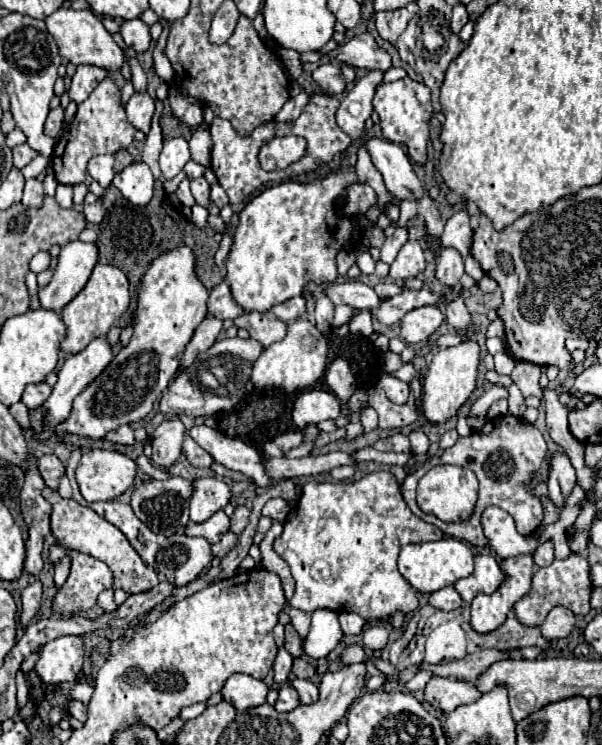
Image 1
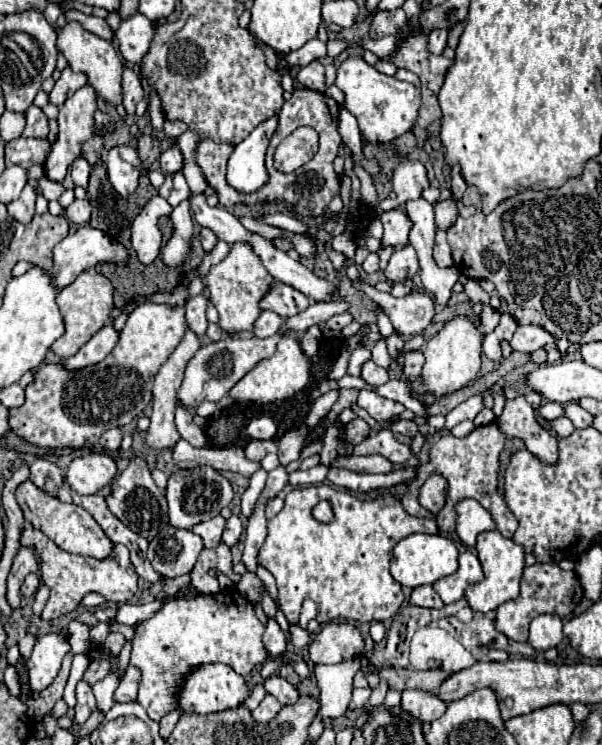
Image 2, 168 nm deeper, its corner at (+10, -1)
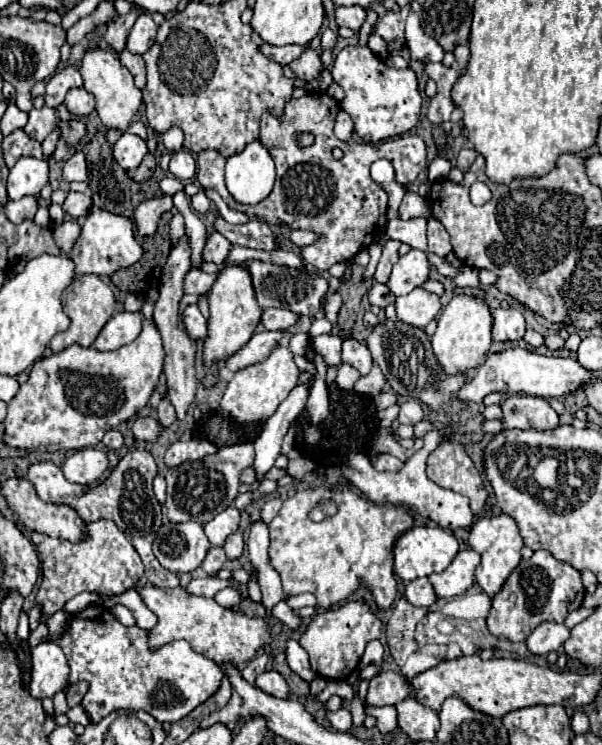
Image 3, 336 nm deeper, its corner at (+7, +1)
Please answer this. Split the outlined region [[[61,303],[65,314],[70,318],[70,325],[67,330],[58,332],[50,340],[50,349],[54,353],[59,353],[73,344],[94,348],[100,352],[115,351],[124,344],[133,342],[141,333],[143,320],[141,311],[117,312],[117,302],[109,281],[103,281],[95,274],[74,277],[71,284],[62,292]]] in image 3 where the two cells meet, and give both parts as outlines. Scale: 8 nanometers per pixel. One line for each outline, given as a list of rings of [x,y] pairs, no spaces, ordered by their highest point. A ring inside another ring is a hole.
[[[95,274],[74,277],[62,292],[61,303],[65,314],[70,318],[70,325],[67,330],[58,332],[50,340],[50,349],[54,353],[59,353],[73,344],[84,348],[92,346],[111,315],[117,312],[117,302],[109,281],[103,281]]]
[[[125,311],[114,313],[103,326],[90,348],[100,352],[109,352],[118,350],[124,344],[133,342],[141,333],[142,320],[141,311],[135,313]]]

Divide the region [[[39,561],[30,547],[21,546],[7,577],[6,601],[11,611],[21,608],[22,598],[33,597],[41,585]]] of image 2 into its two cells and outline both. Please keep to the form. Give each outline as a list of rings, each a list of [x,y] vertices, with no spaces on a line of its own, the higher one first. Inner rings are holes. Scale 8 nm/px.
[[[21,546],[16,553],[7,577],[6,601],[12,612],[21,608],[22,583],[25,576],[31,573],[39,573],[38,557],[30,547]]]
[[[31,573],[25,576],[21,587],[21,593],[24,598],[33,597],[41,585],[41,579],[37,573]]]

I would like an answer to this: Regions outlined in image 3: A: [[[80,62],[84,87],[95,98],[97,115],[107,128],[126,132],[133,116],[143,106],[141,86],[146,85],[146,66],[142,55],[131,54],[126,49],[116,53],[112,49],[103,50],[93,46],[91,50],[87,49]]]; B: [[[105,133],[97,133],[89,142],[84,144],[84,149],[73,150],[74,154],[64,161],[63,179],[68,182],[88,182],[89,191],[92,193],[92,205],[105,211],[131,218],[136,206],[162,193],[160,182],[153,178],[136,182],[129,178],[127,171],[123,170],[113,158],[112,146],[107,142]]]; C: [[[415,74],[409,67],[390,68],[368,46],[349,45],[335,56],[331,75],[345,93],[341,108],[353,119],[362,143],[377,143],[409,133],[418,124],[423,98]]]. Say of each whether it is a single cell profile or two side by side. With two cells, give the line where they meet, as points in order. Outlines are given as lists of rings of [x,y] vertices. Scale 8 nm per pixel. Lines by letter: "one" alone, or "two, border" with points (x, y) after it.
A: two, border (118, 53), (118, 60), (133, 76), (133, 82), (140, 86)
B: two, border (84, 149), (86, 165), (88, 181)
C: one

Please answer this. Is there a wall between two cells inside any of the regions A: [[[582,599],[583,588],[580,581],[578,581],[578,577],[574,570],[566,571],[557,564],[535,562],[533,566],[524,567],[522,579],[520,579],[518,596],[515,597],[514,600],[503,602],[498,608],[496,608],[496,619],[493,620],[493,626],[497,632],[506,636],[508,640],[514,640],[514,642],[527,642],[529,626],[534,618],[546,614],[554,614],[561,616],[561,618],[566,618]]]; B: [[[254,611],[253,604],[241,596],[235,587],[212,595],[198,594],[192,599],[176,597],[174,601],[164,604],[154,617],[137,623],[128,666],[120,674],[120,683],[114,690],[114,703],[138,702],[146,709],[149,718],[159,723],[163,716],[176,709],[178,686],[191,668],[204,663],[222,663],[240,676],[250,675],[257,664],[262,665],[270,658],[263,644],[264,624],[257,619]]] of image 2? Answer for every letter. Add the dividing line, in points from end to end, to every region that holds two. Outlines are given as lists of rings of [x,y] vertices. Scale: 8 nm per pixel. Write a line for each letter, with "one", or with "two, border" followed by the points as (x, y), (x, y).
A: one
B: two, border (129, 663), (132, 663), (140, 671), (136, 694), (137, 701)

